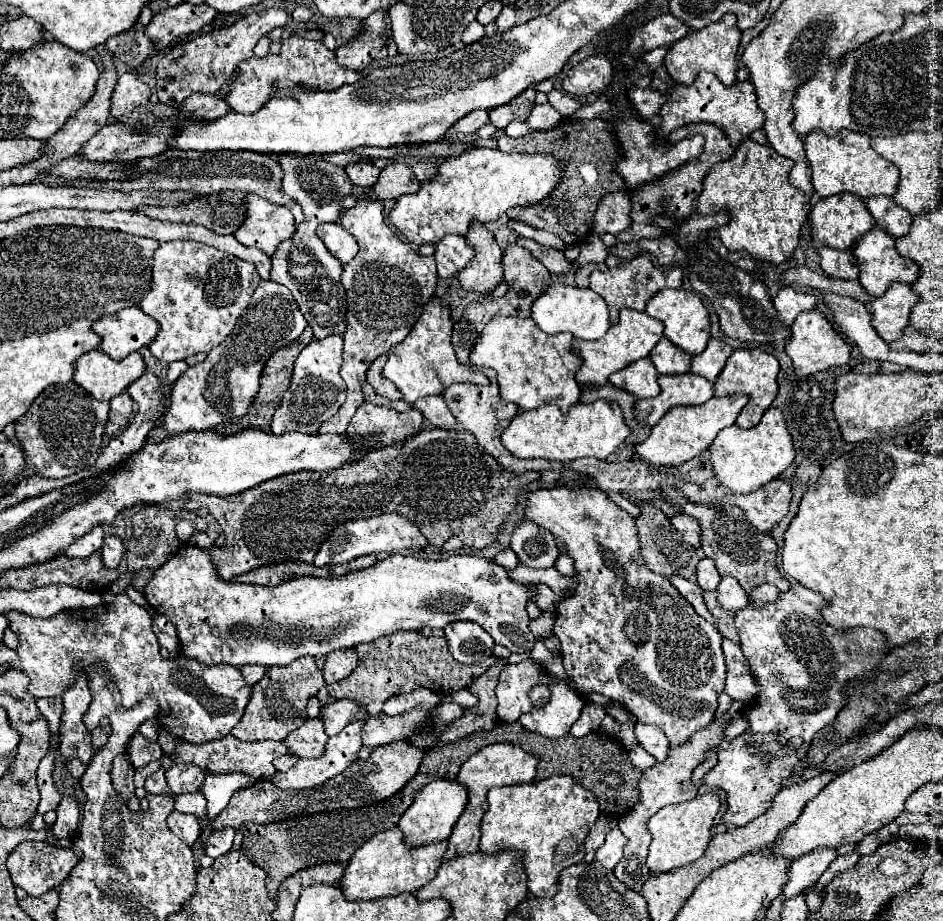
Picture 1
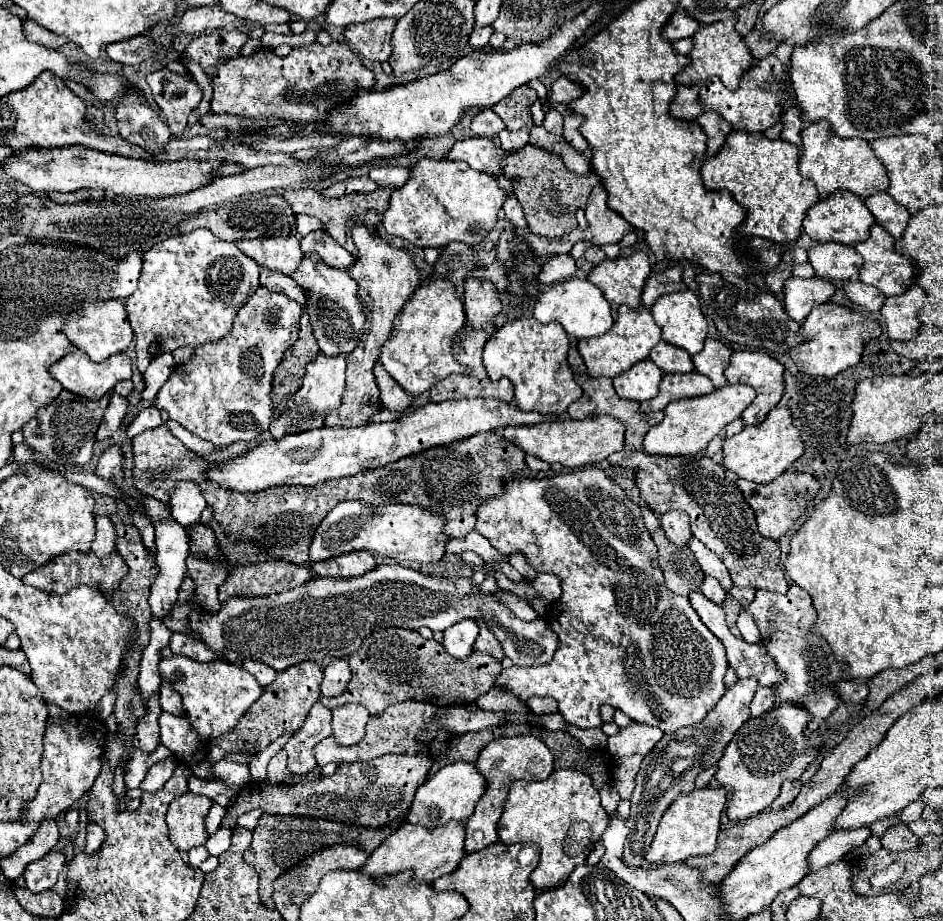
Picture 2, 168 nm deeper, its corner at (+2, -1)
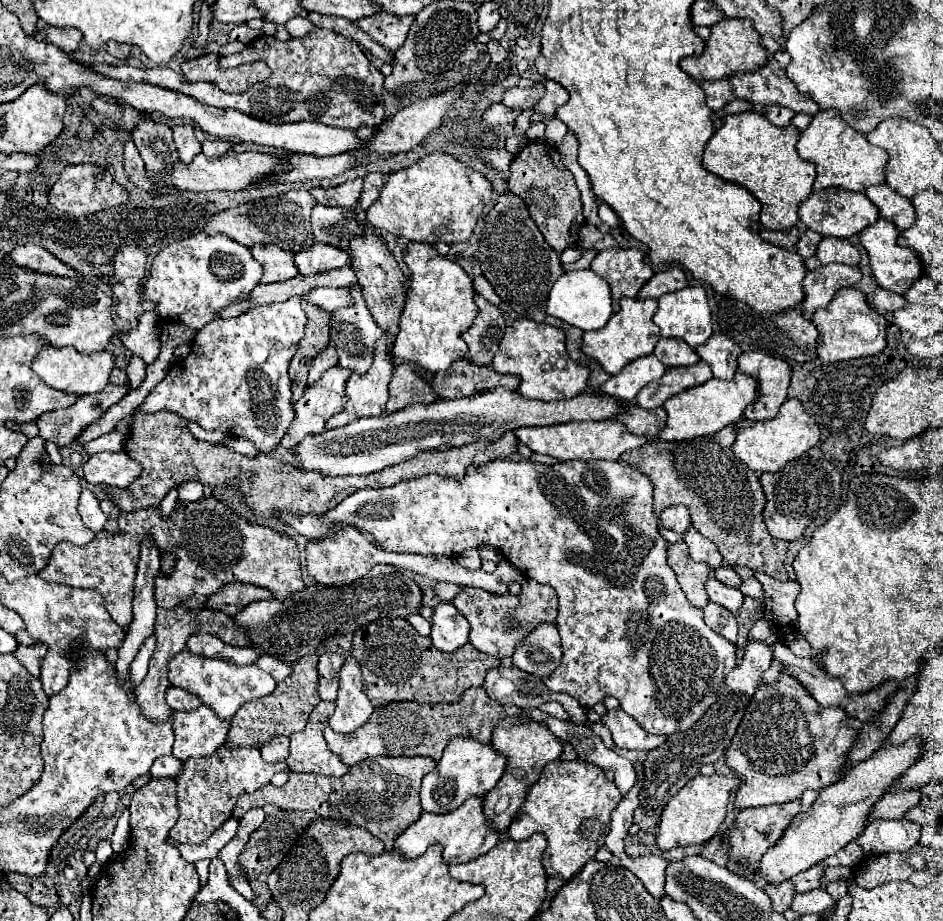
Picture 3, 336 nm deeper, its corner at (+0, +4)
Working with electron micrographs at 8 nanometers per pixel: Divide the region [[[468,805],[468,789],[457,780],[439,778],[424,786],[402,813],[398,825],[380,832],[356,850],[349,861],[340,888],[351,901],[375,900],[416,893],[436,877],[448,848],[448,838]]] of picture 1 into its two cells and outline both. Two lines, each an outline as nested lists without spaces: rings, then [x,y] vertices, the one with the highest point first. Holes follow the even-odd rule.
[[[439,778],[424,786],[414,802],[402,813],[398,826],[404,833],[405,843],[420,846],[426,843],[448,841],[458,819],[468,805],[468,789],[457,780]]]
[[[392,826],[389,830],[375,834],[356,850],[338,884],[343,890],[344,897],[351,901],[375,900],[398,894],[416,893],[425,884],[434,880],[438,868],[443,864],[447,848],[446,840],[412,847],[405,843],[404,833],[400,827]]]

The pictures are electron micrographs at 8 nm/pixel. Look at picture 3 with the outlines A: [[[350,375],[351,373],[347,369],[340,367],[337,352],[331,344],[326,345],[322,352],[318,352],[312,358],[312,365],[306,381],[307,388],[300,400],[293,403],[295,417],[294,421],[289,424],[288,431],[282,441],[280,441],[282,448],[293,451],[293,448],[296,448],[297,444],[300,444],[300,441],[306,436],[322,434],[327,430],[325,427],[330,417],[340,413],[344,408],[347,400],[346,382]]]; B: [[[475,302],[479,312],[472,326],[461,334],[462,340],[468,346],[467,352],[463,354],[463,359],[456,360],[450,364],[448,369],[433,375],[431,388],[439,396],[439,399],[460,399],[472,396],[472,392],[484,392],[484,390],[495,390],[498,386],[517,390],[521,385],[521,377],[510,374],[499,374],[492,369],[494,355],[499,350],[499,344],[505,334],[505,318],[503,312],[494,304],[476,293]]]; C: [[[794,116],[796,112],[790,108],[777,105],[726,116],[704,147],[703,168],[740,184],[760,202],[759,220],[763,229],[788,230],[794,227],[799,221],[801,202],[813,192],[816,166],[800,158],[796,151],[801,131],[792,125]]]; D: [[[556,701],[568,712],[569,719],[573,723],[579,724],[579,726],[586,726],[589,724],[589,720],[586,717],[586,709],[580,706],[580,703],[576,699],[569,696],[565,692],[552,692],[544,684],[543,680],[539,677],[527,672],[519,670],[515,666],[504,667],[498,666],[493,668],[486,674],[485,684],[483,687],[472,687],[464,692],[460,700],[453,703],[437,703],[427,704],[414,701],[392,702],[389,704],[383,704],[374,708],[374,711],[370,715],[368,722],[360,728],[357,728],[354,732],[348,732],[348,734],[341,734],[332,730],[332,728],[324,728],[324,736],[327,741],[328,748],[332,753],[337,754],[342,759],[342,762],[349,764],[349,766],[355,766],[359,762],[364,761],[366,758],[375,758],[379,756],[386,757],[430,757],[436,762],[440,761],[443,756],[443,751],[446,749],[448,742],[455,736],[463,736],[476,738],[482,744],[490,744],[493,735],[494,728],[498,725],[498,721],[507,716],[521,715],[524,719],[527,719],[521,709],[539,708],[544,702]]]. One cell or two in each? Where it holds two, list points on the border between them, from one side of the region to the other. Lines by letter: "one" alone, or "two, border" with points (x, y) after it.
A: two, border (339, 365), (330, 367), (313, 384), (307, 386)
B: two, border (463, 359), (476, 365), (487, 365), (490, 367)
C: two, border (761, 111), (771, 123), (779, 127), (791, 123)
D: two, border (483, 686), (485, 692), (496, 702), (505, 705), (513, 704), (520, 709)

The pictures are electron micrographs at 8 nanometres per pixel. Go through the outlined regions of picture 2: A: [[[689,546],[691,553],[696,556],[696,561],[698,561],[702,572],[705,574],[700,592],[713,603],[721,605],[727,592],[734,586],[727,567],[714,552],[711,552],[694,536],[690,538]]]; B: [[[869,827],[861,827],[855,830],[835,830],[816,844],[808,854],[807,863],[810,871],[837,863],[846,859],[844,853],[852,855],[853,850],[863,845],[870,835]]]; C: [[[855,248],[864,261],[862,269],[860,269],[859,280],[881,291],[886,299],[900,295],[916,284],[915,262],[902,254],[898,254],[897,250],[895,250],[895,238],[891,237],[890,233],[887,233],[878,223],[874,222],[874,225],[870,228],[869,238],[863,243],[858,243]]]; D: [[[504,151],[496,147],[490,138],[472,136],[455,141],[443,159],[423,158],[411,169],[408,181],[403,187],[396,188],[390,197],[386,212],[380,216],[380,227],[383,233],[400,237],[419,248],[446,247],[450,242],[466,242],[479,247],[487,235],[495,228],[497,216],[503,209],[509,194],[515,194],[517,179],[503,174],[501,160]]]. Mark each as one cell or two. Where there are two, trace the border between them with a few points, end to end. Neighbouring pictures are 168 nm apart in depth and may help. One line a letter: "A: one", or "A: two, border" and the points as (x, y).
A: two, border (705, 575), (713, 576), (727, 591)
B: one
C: one
D: two, border (444, 158), (464, 161), (475, 170), (502, 174)

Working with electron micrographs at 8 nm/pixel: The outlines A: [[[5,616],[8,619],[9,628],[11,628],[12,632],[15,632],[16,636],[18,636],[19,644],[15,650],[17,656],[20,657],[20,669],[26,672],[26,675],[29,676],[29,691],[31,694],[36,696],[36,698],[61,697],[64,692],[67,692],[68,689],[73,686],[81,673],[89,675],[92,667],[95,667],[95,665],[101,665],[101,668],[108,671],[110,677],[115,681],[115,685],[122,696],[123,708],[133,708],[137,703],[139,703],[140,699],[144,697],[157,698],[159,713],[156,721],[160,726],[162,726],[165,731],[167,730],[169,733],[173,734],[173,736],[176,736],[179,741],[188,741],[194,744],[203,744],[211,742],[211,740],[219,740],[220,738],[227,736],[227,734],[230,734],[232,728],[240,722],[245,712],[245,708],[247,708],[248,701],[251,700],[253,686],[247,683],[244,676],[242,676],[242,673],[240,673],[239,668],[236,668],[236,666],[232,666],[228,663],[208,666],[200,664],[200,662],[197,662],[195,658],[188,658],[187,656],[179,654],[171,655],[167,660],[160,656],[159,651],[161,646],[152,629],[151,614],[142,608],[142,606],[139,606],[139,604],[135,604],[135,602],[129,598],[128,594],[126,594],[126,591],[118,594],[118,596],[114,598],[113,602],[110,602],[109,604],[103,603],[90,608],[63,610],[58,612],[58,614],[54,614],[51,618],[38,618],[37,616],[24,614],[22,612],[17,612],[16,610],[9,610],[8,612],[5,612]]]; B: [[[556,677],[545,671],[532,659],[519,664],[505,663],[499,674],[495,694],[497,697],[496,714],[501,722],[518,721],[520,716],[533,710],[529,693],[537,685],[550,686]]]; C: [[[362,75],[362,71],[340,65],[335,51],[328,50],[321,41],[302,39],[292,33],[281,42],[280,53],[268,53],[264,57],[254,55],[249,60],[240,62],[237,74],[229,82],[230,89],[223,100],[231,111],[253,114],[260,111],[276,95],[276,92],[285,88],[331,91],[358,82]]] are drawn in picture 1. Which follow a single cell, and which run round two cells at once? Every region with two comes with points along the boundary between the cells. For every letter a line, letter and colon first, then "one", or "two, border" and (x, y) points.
A: one
B: one
C: one

